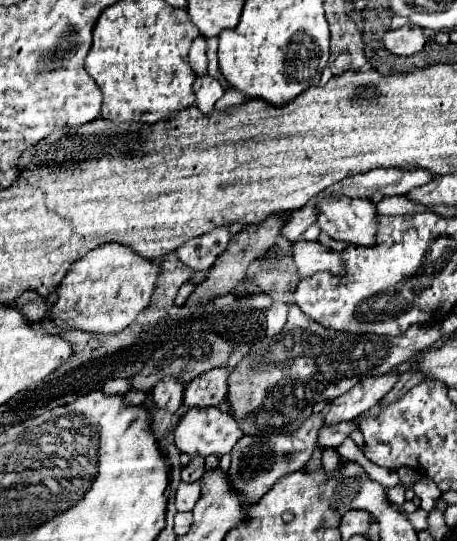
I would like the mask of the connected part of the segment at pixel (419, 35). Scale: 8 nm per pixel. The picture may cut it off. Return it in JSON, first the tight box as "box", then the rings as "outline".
{"box":[384,23,426,55],"outline":[[[406,23],[404,27],[396,29],[396,31],[388,31],[384,35],[384,45],[390,53],[394,55],[414,55],[418,53],[426,43],[426,35],[422,31],[422,27]]]}

